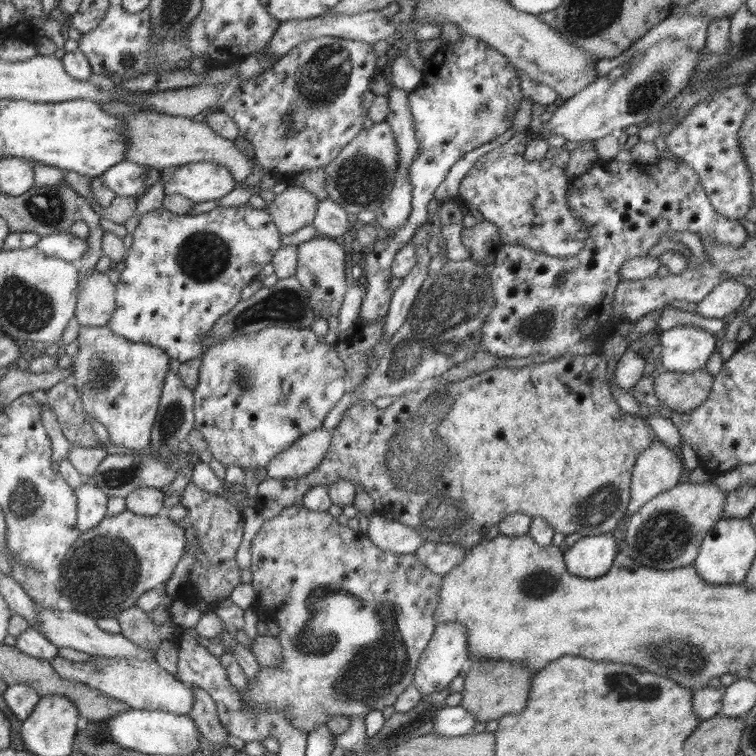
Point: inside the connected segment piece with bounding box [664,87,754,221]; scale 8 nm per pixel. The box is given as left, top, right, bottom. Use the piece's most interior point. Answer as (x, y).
(707, 138)

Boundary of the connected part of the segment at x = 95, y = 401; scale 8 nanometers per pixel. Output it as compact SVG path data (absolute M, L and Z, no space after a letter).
M107 325L80 327L77 343L79 352L71 357L72 376L67 378L65 383L76 387L76 391L82 396L84 411L107 429L112 444L124 445L134 450L146 448L152 442L152 428L163 392L164 379L168 373L170 357L161 348L151 344L126 340L123 336L112 332Z

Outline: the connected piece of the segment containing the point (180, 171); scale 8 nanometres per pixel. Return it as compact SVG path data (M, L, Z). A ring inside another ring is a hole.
M214 162L184 164L163 178L165 195L182 195L195 203L219 201L236 182L224 165Z

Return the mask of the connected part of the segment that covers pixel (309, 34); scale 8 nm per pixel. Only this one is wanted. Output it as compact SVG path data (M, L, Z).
M366 11L356 14L330 12L320 17L287 21L278 24L276 35L270 39L270 42L265 46L265 50L261 50L260 53L264 53L269 59L278 60L291 48L300 44L300 42L322 36L326 36L327 38L339 37L342 39L360 40L373 45L378 40L388 40L396 37L396 27L392 22L388 22L388 18L382 15L381 11Z

